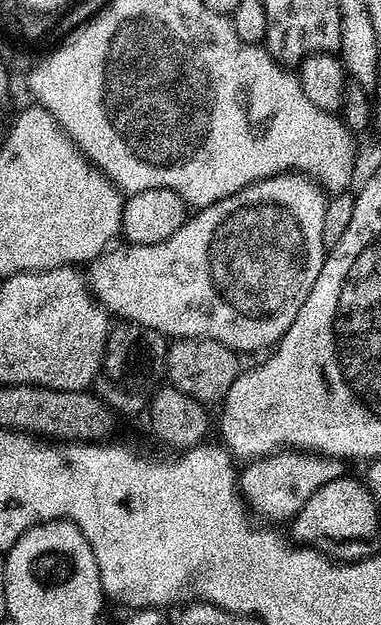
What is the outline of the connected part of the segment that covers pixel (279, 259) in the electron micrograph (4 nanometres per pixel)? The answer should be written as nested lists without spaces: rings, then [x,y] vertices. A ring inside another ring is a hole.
[[[289,172],[275,174],[272,178],[262,178],[258,182],[253,182],[251,186],[242,188],[214,204],[203,207],[199,212],[193,213],[184,226],[178,228],[178,232],[174,232],[174,236],[170,236],[170,240],[162,244],[146,244],[145,246],[120,244],[120,247],[117,245],[101,254],[100,257],[93,258],[86,270],[88,285],[97,302],[108,311],[109,315],[120,320],[137,322],[146,328],[154,328],[159,334],[169,339],[212,338],[237,352],[260,350],[263,346],[272,348],[290,328],[290,324],[294,324],[294,316],[298,316],[298,308],[306,304],[306,296],[310,296],[310,288],[314,288],[314,280],[318,280],[318,272],[322,272],[322,264],[326,257],[326,247],[322,240],[322,224],[326,220],[327,207],[328,198],[325,191],[306,174]]]

